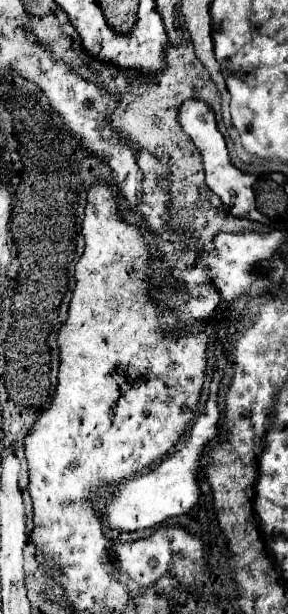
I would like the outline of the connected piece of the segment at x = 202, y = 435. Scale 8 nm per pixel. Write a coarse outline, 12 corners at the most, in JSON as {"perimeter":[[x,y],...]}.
{"perimeter":[[215,391],[155,469],[119,483],[105,519],[147,529],[187,513],[203,451],[219,437]]}

